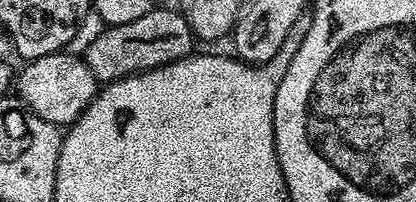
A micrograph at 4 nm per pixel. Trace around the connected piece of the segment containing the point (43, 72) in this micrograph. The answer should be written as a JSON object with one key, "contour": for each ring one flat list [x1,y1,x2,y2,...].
{"contour":[[54,51,52,55,37,57,24,62,23,72,18,72,17,98,26,110,37,117,56,125,70,125,78,119,97,94,97,80,87,68,85,62,78,54,67,55,63,51]]}

